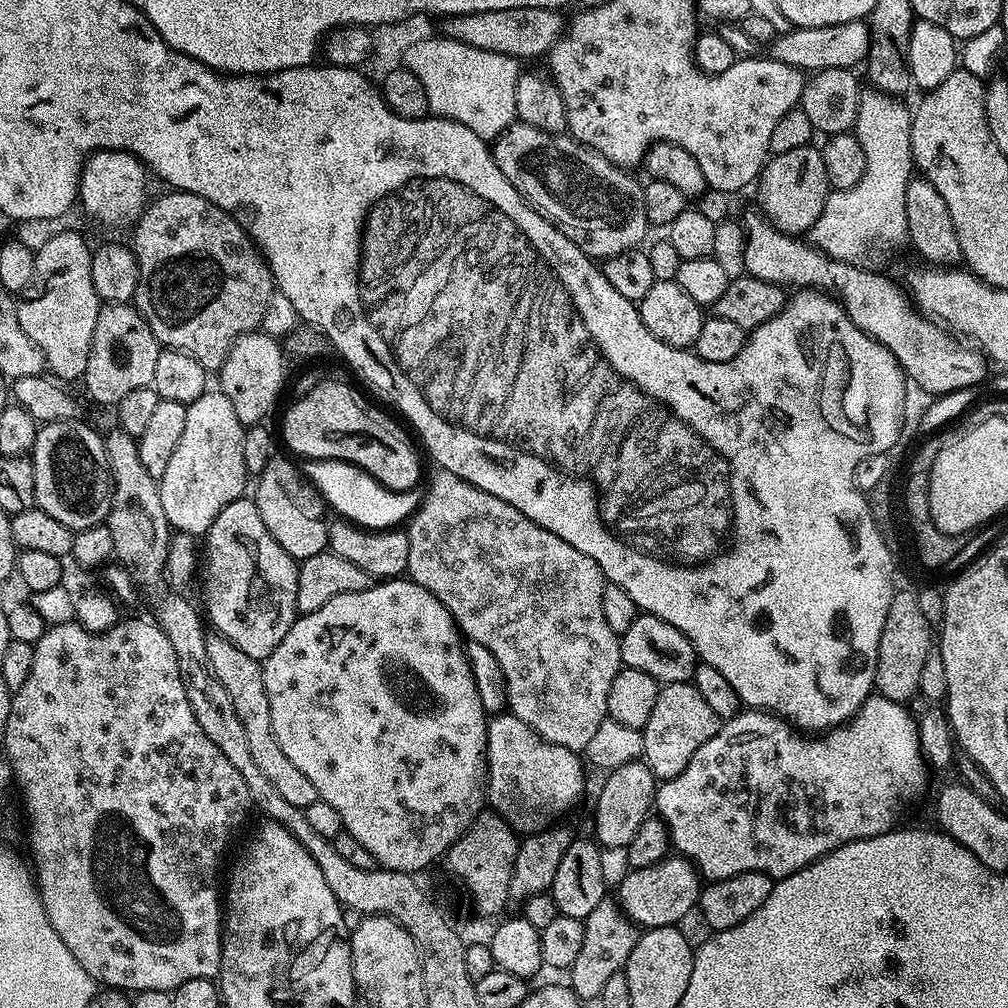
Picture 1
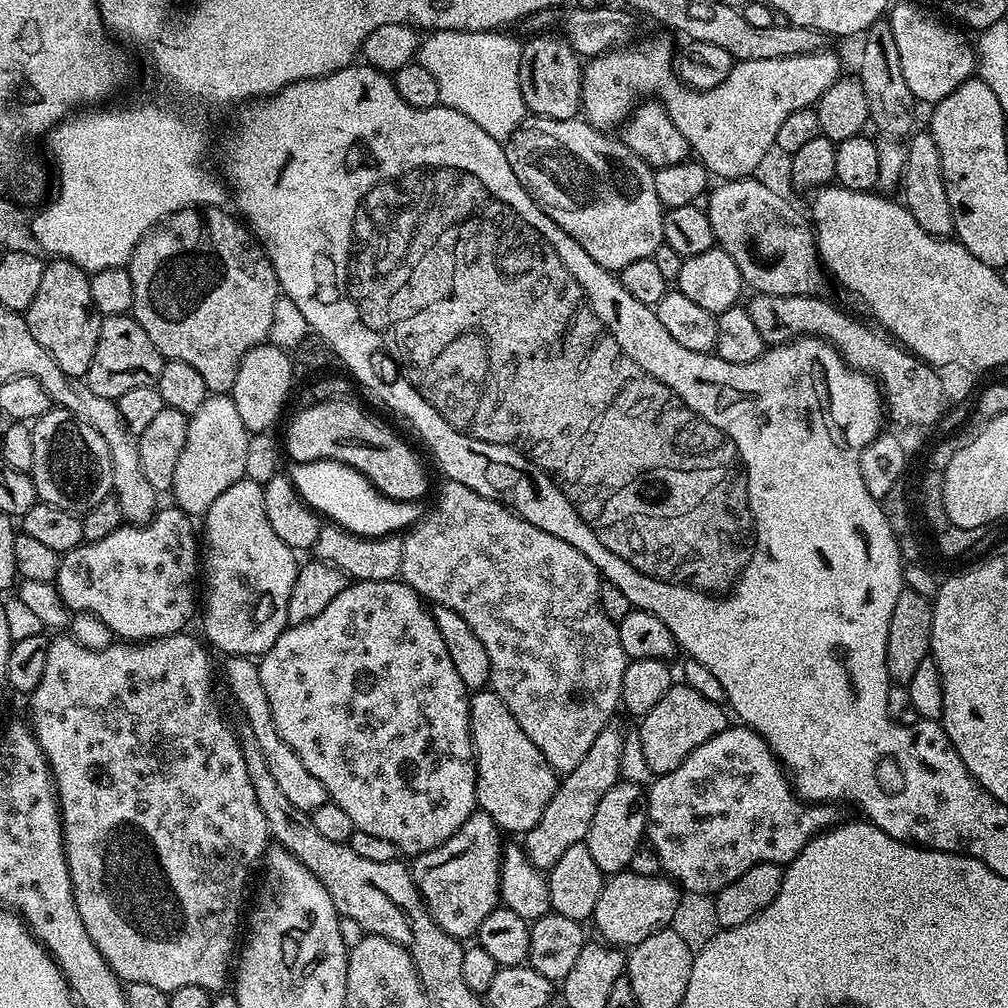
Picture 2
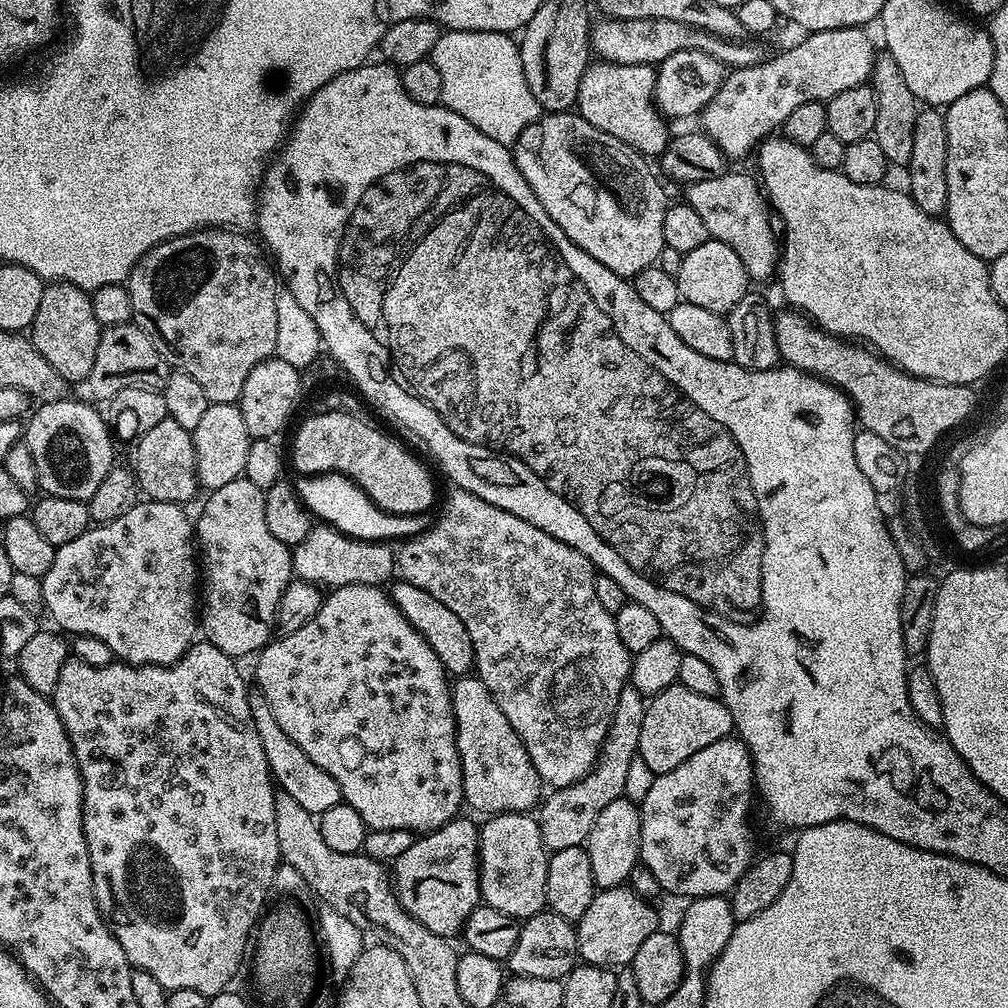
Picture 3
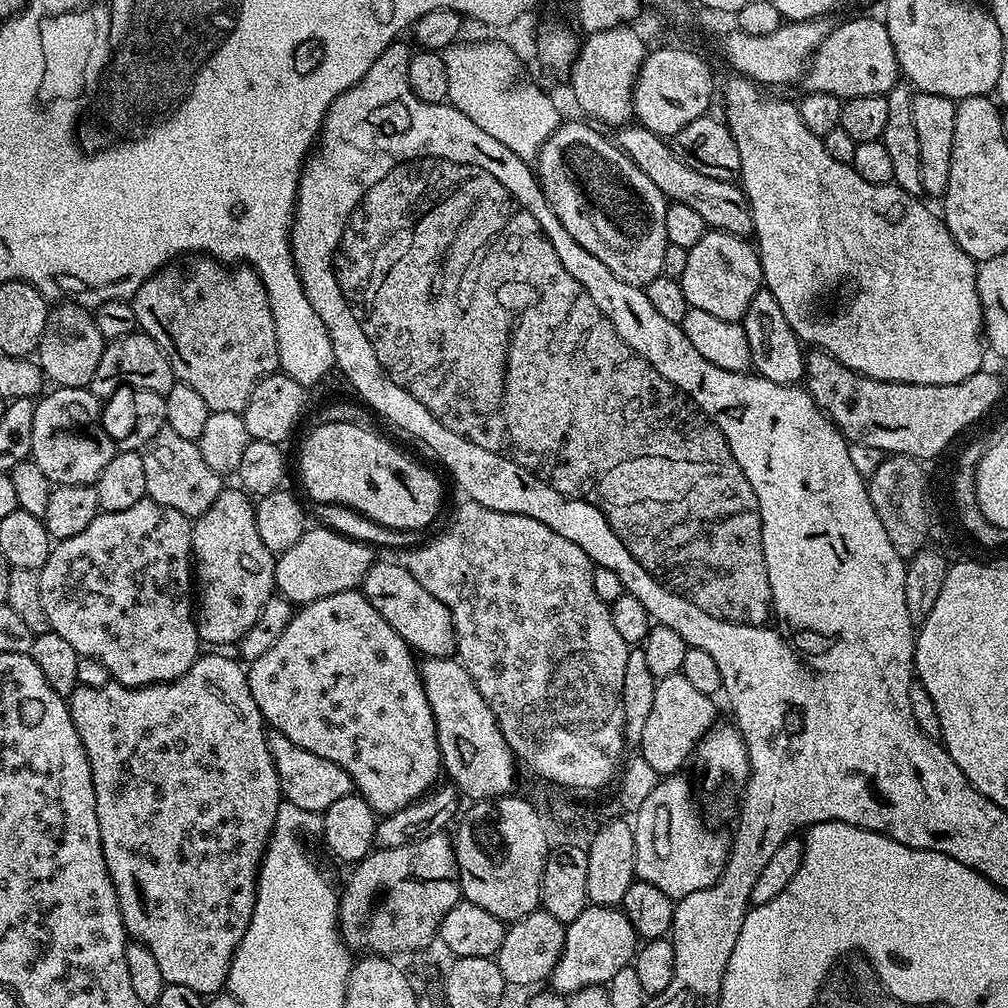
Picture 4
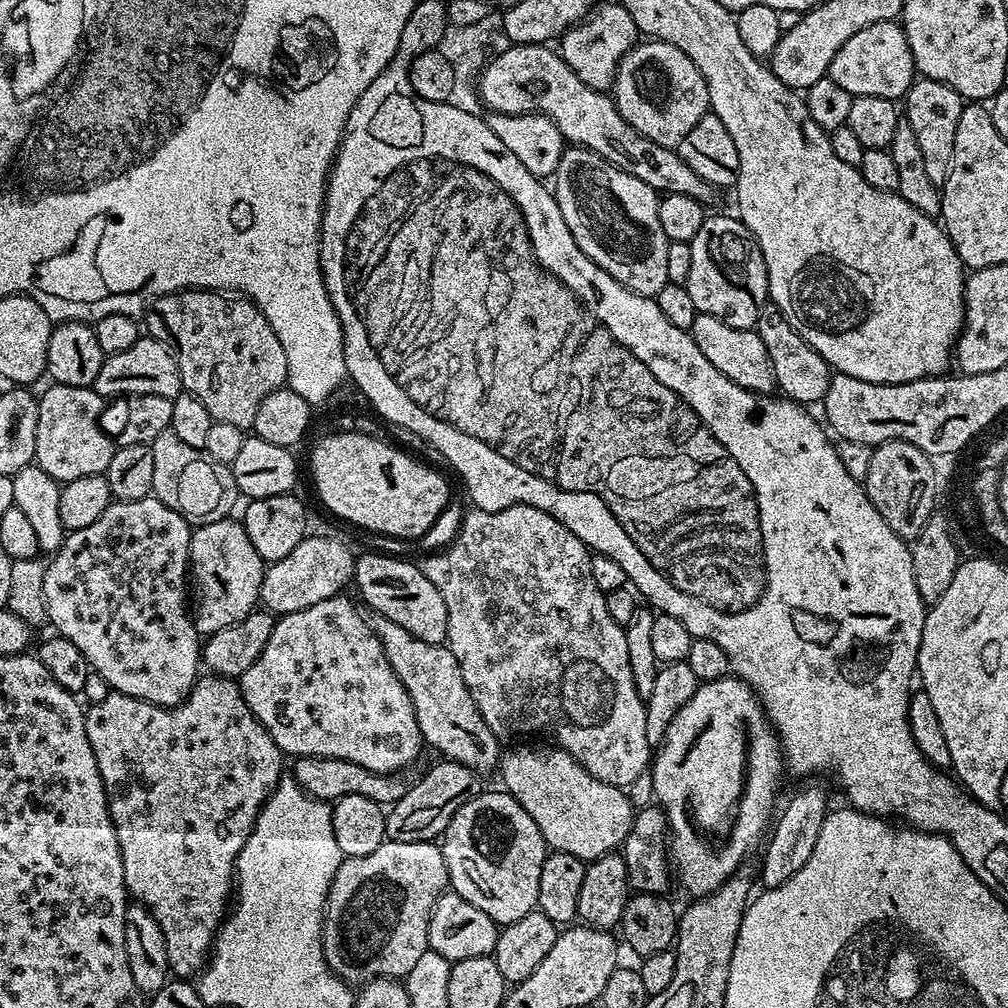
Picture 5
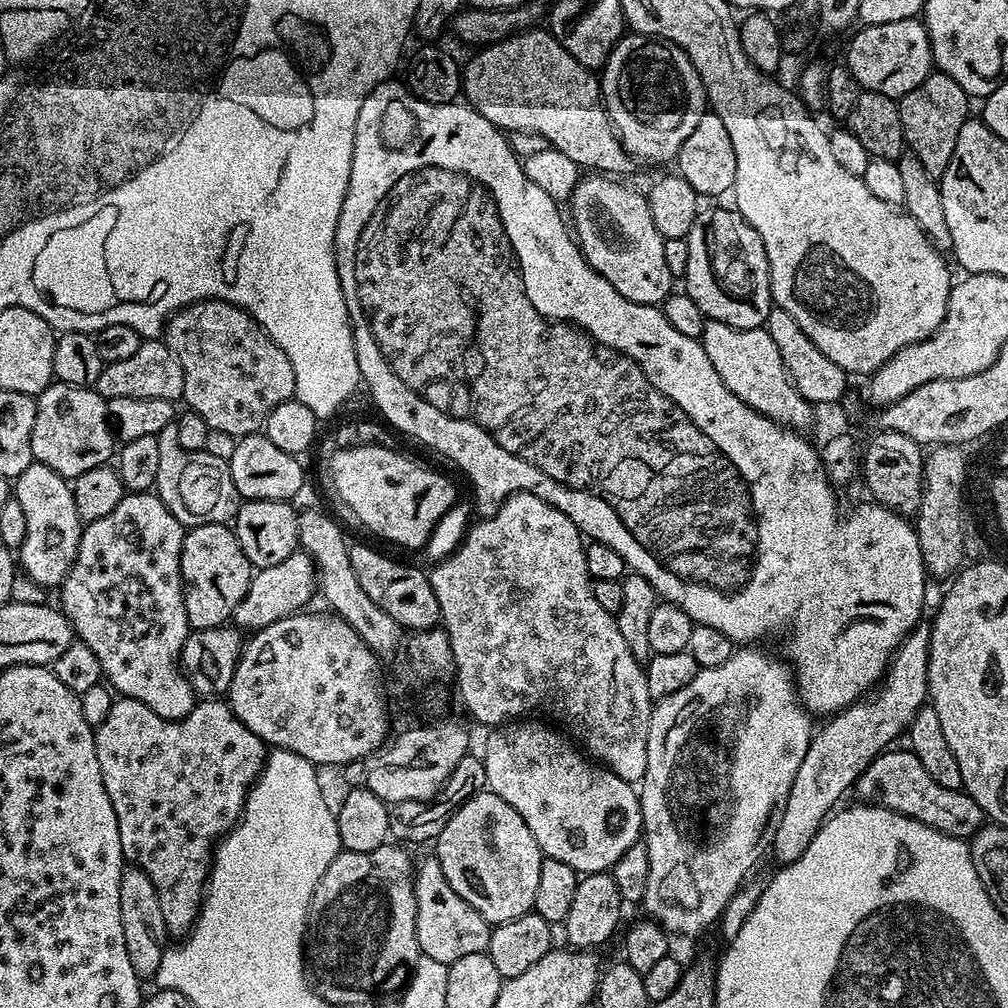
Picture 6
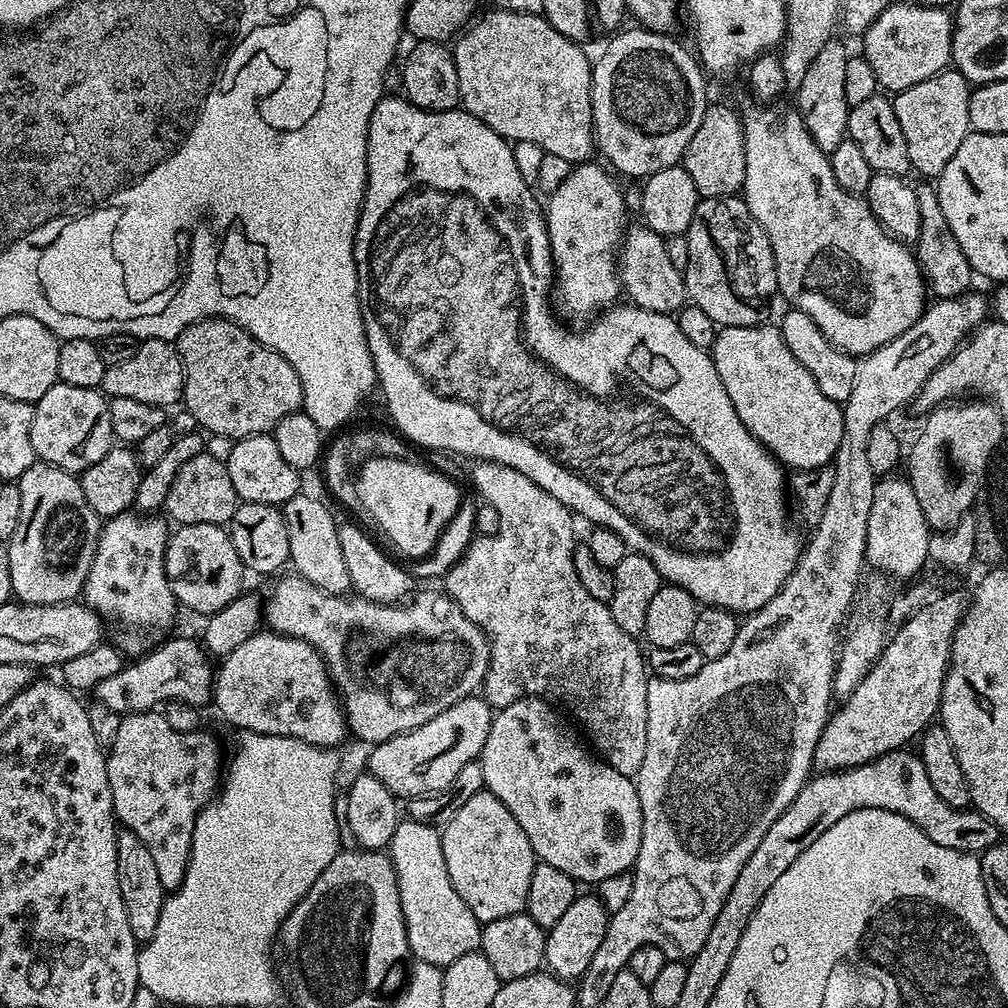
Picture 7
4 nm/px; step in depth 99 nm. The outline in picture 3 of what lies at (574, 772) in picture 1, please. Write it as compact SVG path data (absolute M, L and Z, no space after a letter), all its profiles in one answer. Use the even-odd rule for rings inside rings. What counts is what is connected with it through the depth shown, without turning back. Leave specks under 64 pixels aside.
M461 676L451 689L464 804L483 814L531 813L541 803L542 781L538 770L534 770L534 762L530 762L530 754L526 754L526 746L522 746L522 738L518 738L514 726L510 726L506 714L502 714L498 702L494 702L490 690L486 690L479 676Z

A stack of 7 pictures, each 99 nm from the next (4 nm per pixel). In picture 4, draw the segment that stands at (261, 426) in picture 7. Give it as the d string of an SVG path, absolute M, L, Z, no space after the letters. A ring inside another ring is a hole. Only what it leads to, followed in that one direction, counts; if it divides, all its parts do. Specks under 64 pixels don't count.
M196 254L191 258L181 259L179 262L165 264L136 292L131 301L132 309L136 315L139 331L145 332L166 354L170 366L174 370L177 381L191 386L206 401L209 412L239 412L243 413L244 407L250 402L250 394L254 394L254 386L258 386L261 378L270 372L275 372L280 366L280 346L276 339L276 319L270 306L270 298L266 294L264 279L250 266L232 266L213 260L207 254Z

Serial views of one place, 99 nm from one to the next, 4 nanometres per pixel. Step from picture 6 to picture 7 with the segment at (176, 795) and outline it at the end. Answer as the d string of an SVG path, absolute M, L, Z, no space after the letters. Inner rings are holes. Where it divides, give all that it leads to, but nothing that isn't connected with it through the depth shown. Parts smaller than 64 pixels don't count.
M159 711L130 712L121 719L117 734L106 748L106 774L110 778L112 805L119 827L142 838L146 850L154 857L154 867L166 890L179 888L184 880L196 820L222 784L219 742L208 732L179 732L178 729L176 724L166 722Z

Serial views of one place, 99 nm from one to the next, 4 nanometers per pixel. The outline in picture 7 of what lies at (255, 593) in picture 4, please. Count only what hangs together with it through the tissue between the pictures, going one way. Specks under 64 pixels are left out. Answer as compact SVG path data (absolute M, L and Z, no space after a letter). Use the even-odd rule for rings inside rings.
M182 524L168 537L166 574L177 605L211 614L241 595L246 569L234 550L231 531L219 524Z

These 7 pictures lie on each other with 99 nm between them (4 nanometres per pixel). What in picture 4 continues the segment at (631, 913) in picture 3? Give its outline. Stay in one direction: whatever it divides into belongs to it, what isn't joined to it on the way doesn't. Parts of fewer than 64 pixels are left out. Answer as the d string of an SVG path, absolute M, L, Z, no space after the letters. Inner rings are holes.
M592 904L584 908L582 914L565 927L562 958L558 958L558 966L554 966L550 977L551 991L571 994L595 984L607 985L618 970L631 965L637 947L634 926L630 926L626 914L619 907L604 908L601 904Z

